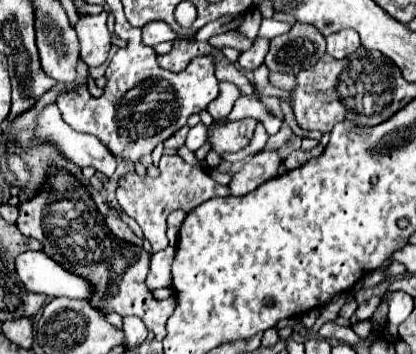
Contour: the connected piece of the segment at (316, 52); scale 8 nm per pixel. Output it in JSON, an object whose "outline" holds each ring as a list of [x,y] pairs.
{"outline":[[[294,23],[294,27],[270,41],[266,65],[270,71],[296,75],[300,69],[308,69],[320,61],[326,53],[324,35],[308,23]]]}

